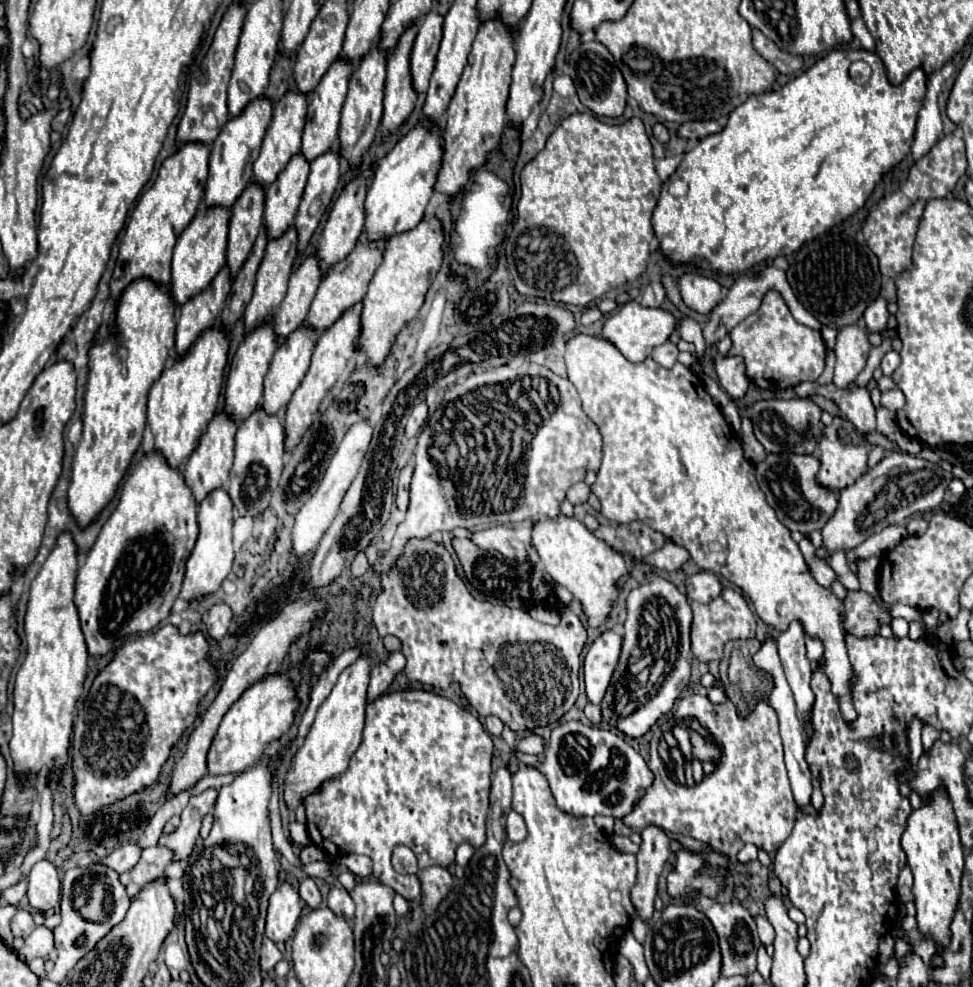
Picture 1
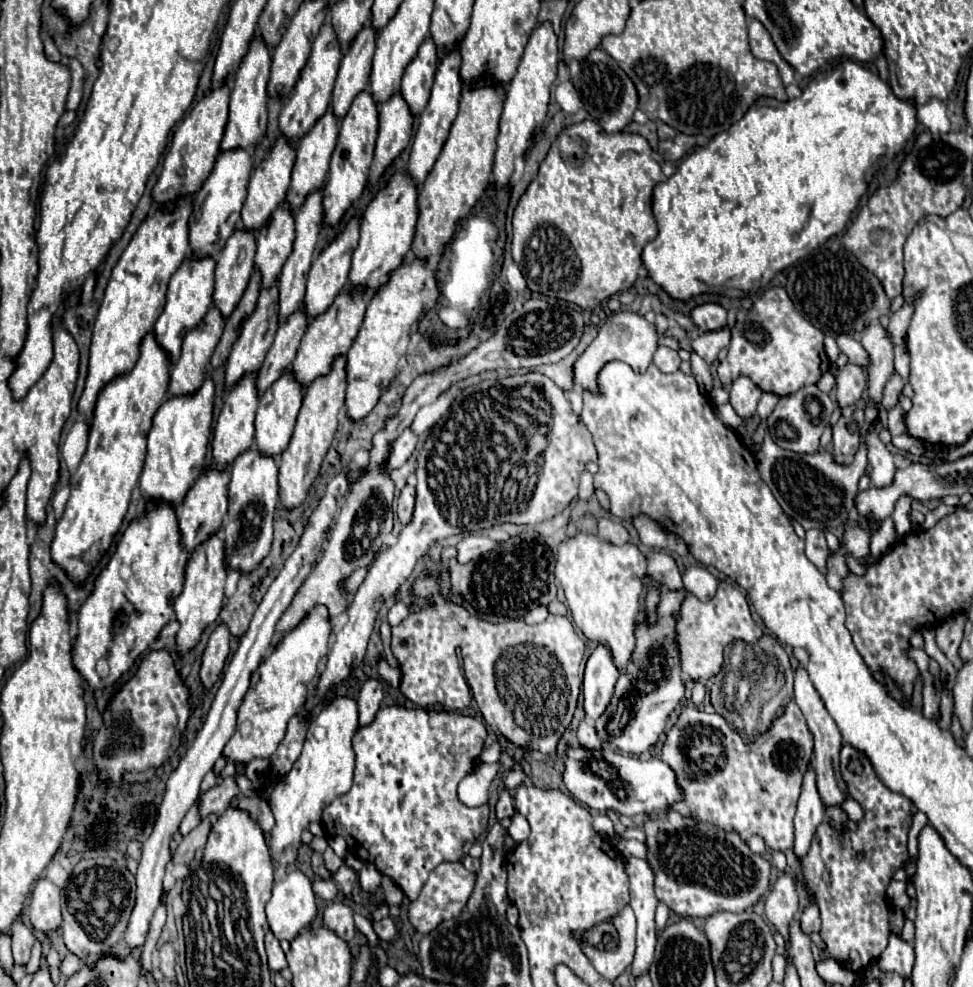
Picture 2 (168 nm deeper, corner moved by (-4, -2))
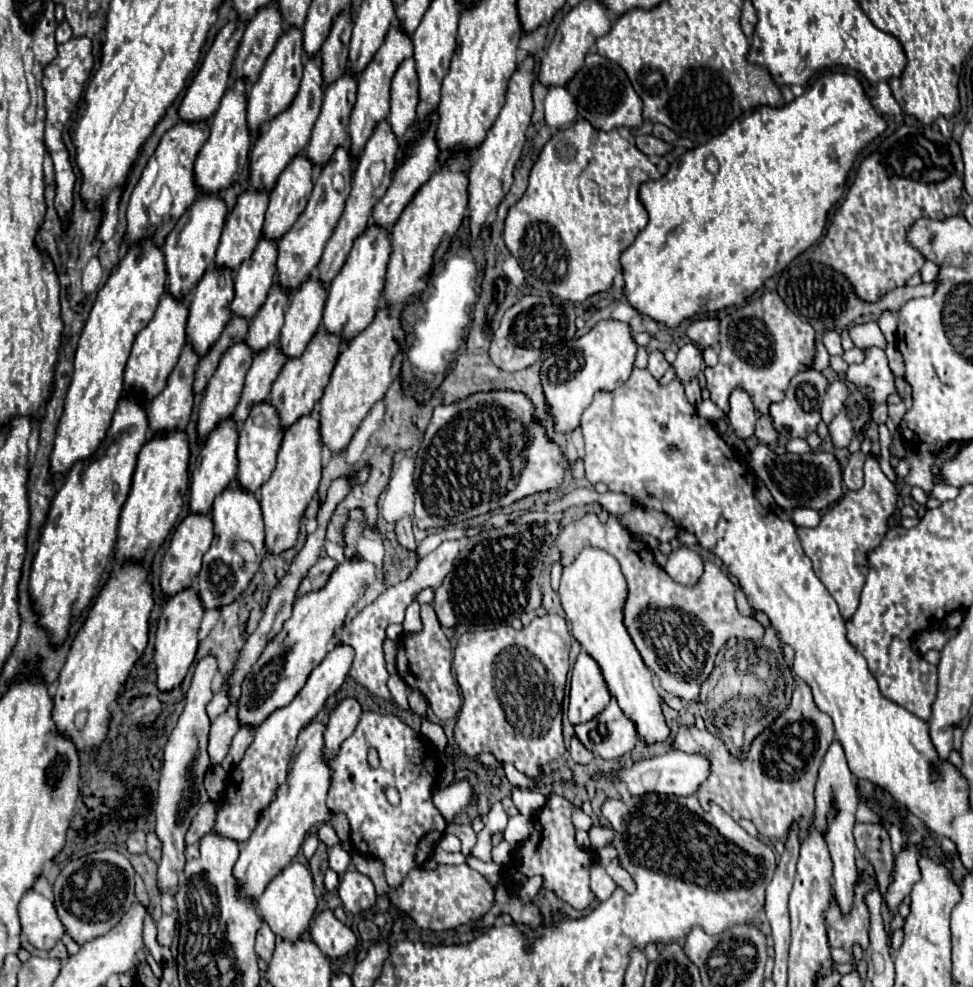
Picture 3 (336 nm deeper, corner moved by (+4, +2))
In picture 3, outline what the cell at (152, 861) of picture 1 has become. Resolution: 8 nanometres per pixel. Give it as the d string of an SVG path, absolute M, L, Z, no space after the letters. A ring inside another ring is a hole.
M208 801L208 803L202 805L202 809L198 811L198 815L192 819L192 825L190 825L188 835L186 835L186 843L188 845L198 843L200 837L204 837L206 833L212 831L214 821L216 821L216 807L214 807L212 801Z

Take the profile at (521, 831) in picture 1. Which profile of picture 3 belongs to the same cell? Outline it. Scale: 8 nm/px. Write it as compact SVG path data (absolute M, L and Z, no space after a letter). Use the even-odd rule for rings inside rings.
M526 815L510 817L508 827L504 829L504 841L508 841L512 847L518 847L532 833L532 821L534 817L526 817Z

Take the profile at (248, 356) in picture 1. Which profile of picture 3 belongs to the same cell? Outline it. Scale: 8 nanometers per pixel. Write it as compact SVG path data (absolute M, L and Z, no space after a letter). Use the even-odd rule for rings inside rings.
M232 419L222 421L206 439L198 459L196 469L192 471L192 483L190 483L190 511L196 515L208 515L212 509L212 501L216 495L220 495L228 485L236 479L238 459L236 459L236 447L238 447L238 429Z

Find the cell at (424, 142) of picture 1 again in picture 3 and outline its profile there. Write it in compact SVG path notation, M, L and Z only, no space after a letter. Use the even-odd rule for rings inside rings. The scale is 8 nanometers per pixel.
M370 223L368 229L354 241L348 261L344 263L342 271L334 277L328 289L328 299L326 299L324 313L322 313L322 327L328 333L336 335L342 345L346 345L352 337L362 333L372 323L380 307L380 297L384 289L384 277L386 277L390 253L392 253L390 233L384 227L376 227L374 223Z

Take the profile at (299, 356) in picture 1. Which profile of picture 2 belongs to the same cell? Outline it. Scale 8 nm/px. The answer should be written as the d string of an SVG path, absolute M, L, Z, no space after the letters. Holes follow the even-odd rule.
M290 369L284 371L270 385L270 389L264 391L264 395L260 399L260 407L256 411L256 447L262 453L278 455L286 449L286 445L292 437L292 429L294 429L294 423L296 423L298 409L302 405L302 397L304 397L304 387L300 385L300 381L296 381L296 377Z

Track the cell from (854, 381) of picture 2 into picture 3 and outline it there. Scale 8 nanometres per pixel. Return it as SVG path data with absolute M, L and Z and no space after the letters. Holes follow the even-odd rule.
M834 381L830 383L826 395L824 395L824 401L822 401L822 407L820 407L820 413L822 413L822 421L826 425L830 425L832 417L836 417L836 413L840 413L840 409L844 407L844 401L848 397L848 389L844 383L840 381Z

